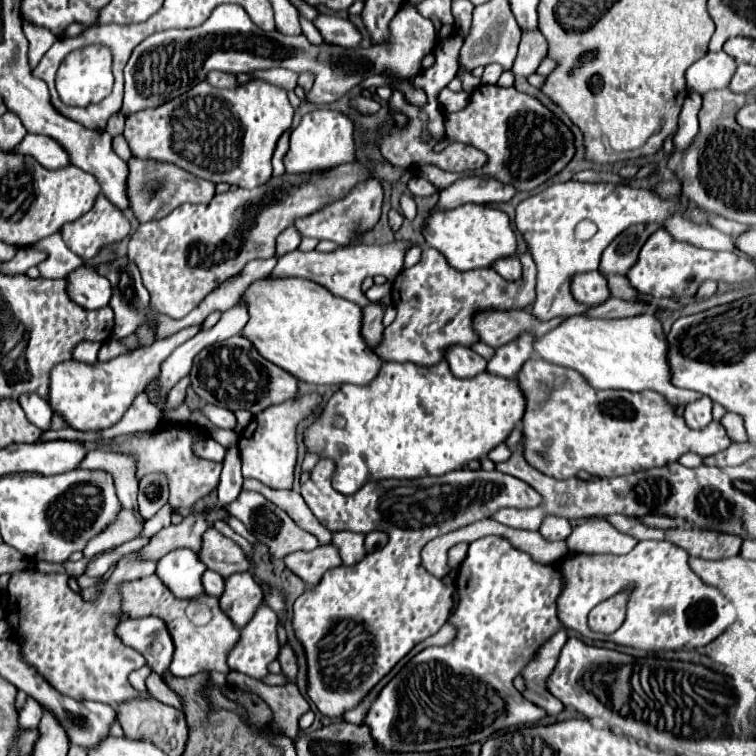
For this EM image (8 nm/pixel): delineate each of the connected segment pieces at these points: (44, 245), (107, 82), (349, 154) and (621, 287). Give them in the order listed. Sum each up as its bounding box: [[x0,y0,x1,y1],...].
[[33,233,83,279],[57,45,113,107],[283,109,355,173],[605,277,637,301]]

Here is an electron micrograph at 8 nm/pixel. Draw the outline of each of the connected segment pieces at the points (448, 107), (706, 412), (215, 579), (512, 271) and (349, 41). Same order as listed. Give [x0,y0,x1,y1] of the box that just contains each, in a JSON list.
[[439,87,471,113],[683,397,713,429],[201,569,225,597],[491,257,521,281],[313,15,361,47]]

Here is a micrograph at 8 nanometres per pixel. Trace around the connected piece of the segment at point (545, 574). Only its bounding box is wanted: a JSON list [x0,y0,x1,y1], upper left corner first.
[363,537,563,753]

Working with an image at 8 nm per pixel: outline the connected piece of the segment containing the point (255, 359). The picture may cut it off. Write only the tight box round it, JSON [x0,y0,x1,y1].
[189,335,297,415]

